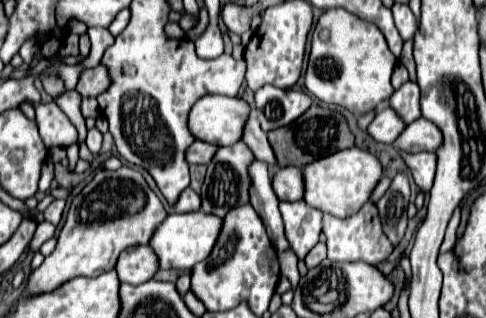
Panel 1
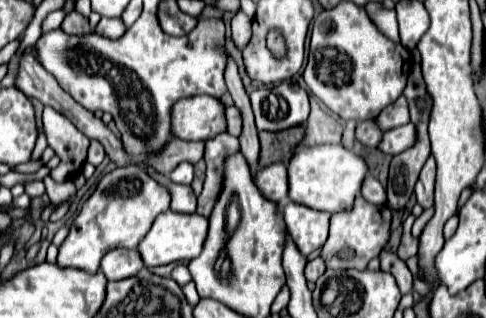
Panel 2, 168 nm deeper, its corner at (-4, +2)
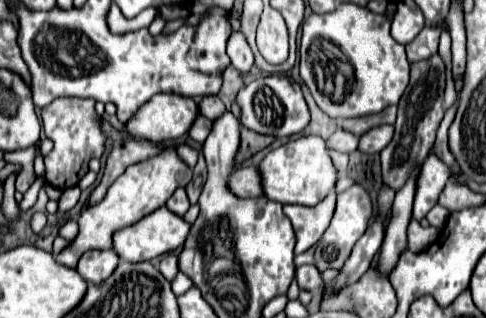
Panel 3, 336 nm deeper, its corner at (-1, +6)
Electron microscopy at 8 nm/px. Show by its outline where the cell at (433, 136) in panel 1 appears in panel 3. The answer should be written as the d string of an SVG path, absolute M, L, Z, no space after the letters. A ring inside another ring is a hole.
M394 126L372 128L370 132L366 132L360 138L358 150L364 152L364 154L378 154L378 152L382 152L388 146L388 142L392 140L392 136L394 136Z

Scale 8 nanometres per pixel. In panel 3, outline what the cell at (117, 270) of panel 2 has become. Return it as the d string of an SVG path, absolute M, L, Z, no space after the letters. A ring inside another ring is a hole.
M88 250L80 256L78 264L76 264L76 272L92 284L104 282L114 268L118 266L120 258L116 256L114 250Z

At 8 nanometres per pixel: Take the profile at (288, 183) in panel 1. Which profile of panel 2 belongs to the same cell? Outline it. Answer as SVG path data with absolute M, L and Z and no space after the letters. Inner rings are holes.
M277 162L271 164L263 170L257 172L255 178L255 186L259 188L259 192L271 200L271 202L279 202L285 204L289 200L289 180L287 180L287 166Z

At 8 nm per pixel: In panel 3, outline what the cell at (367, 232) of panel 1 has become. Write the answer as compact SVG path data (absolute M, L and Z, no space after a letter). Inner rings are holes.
M350 186L348 190L338 194L338 202L336 202L336 212L334 218L328 226L328 230L324 232L324 236L320 238L320 242L314 246L314 264L318 270L328 270L328 268L342 268L344 260L350 256L352 246L358 242L358 238L366 232L368 220L372 218L372 202L368 192L362 186Z

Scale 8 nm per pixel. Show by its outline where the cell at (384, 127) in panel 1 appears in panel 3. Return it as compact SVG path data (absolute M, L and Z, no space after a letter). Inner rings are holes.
M336 130L336 132L326 140L326 146L328 146L328 150L338 150L338 152L350 154L352 150L358 148L358 138L352 136L352 134L346 132L346 130Z

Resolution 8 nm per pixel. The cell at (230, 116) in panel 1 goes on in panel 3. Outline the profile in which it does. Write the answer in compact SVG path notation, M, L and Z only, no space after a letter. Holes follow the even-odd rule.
M156 94L146 104L142 104L142 108L138 108L138 112L134 114L134 120L126 122L126 130L130 136L140 138L140 140L166 142L166 140L186 136L196 116L198 116L198 106L192 98L178 96L178 94Z

